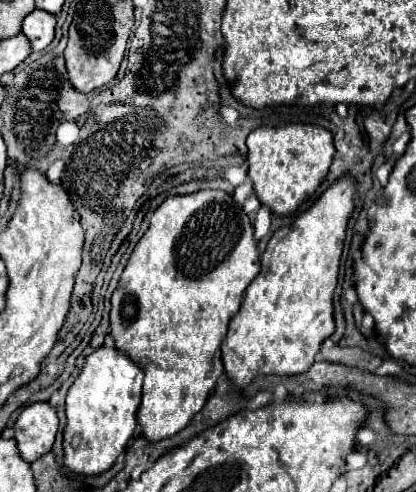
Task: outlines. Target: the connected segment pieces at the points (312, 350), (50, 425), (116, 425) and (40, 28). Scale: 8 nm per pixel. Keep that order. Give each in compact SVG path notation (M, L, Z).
M347 176L339 178L339 182L329 186L309 210L305 210L301 216L295 218L291 226L279 228L271 236L265 252L261 254L261 272L247 286L243 304L239 312L231 318L225 344L221 346L225 374L233 388L243 390L257 376L267 376L267 374L295 376L307 372L307 368L311 368L315 356L319 354L321 342L335 332L331 298L337 286L339 258L343 252L347 220L353 210L353 194L355 194L355 180Z
M35 402L27 406L13 426L21 458L31 464L39 456L47 454L55 442L57 428L59 428L57 412L47 402Z
M97 348L93 354L87 356L87 362L81 370L81 374L75 378L67 392L65 400L65 416L67 424L63 430L63 466L69 468L75 474L83 476L95 476L113 466L117 456L125 450L135 426L137 426L137 408L141 402L141 384L143 384L143 372L135 368L131 360L127 360L125 354L121 354L117 348Z
M35 8L23 20L23 34L29 38L33 50L47 48L53 42L53 32L55 32L55 16L43 12L41 8Z

